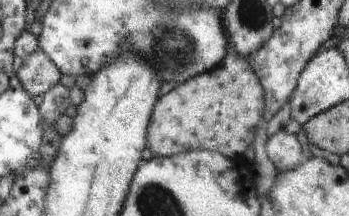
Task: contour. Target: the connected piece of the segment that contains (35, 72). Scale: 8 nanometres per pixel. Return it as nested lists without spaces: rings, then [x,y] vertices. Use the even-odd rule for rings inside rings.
[[[38,50],[34,56],[28,56],[23,67],[19,70],[19,77],[30,96],[37,100],[44,98],[54,86],[62,80],[63,72],[60,67],[44,52]]]

